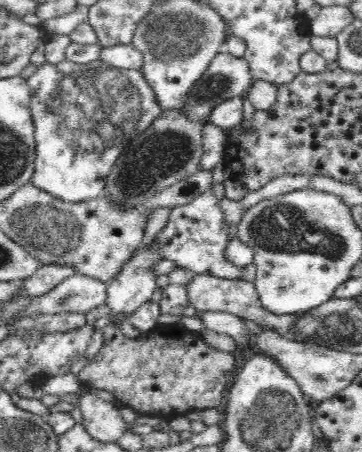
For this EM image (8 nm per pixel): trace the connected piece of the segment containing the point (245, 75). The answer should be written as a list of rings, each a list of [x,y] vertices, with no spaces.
[[[222,50],[207,67],[203,77],[191,87],[187,95],[186,117],[195,124],[209,124],[210,116],[221,103],[233,98],[244,98],[253,83],[251,72],[249,71],[249,62],[244,57],[233,57],[229,52]]]

